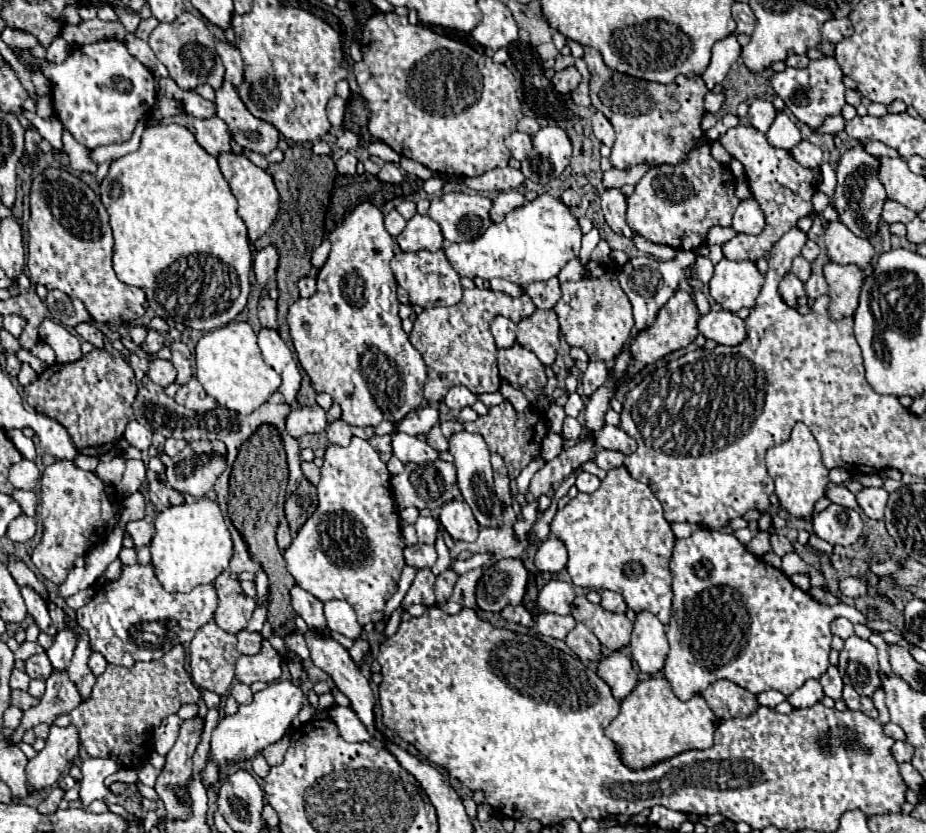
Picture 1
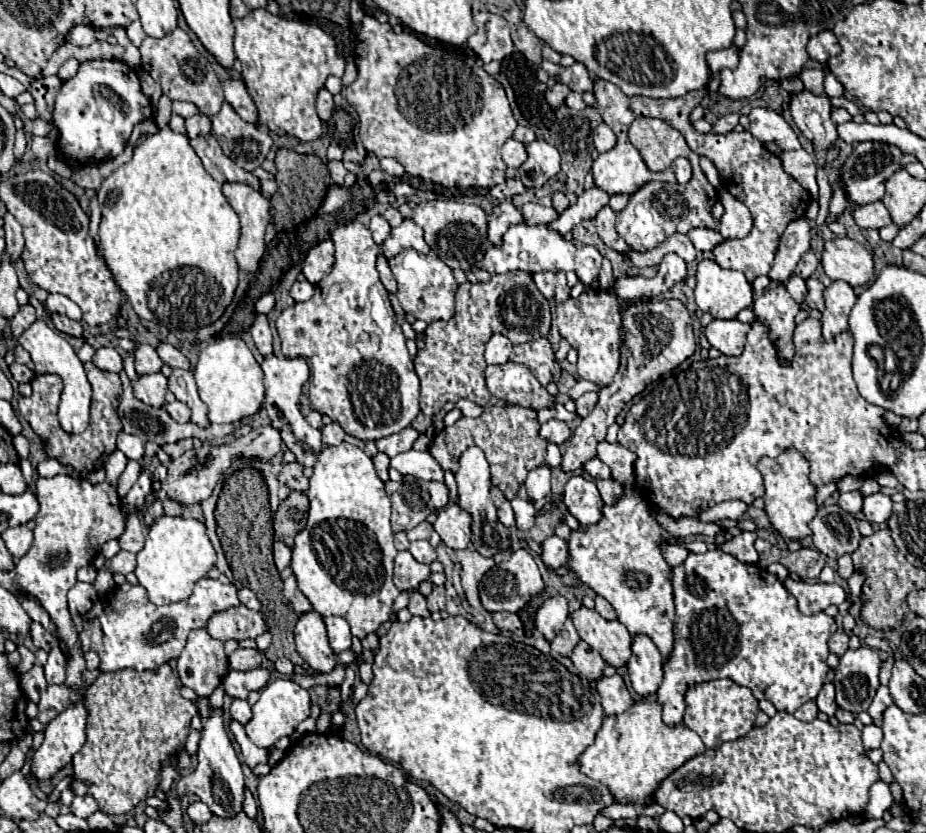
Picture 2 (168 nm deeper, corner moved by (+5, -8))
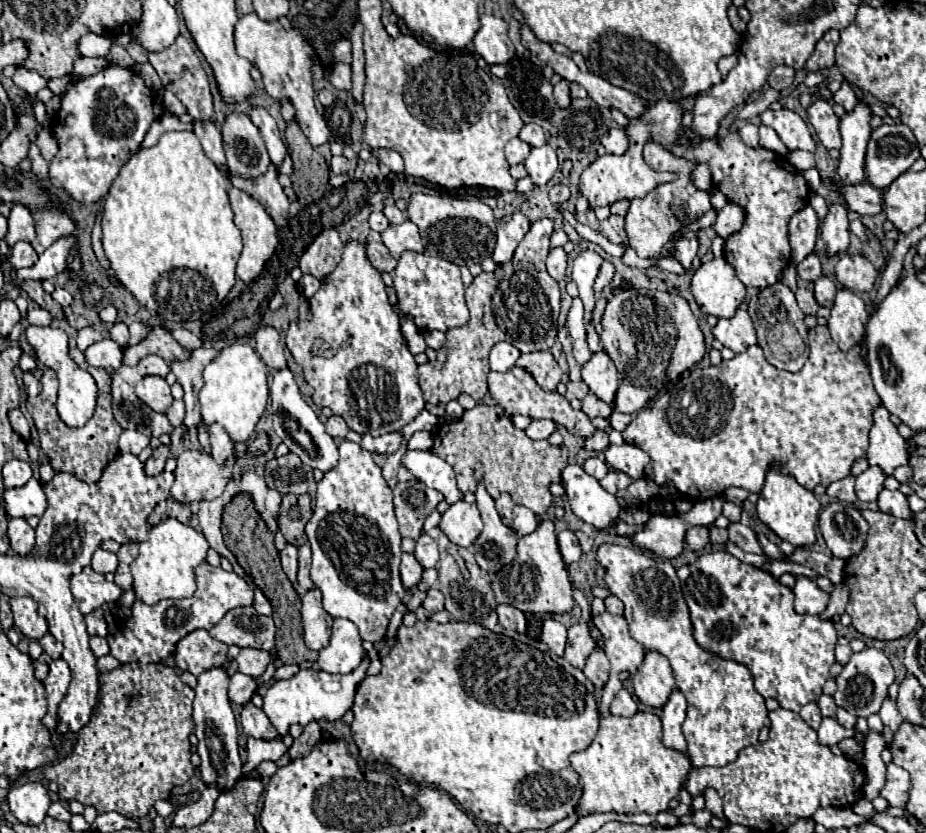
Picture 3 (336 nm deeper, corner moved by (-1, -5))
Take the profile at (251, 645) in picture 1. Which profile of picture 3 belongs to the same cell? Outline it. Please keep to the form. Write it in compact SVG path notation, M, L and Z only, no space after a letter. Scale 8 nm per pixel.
M240 649L238 657L236 657L236 663L238 663L240 673L258 679L266 671L266 667L270 663L270 653L252 651L252 649Z

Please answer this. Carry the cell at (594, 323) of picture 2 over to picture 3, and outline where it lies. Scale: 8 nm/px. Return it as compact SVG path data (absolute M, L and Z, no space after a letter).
M602 351L594 353L592 359L582 365L582 379L588 385L590 393L594 393L600 401L612 405L618 389L618 371L612 359Z

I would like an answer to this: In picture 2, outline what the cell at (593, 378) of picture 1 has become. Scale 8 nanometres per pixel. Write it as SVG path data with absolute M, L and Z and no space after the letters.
M586 392L586 394L582 394L582 396L576 400L576 412L584 418L586 414L590 414L590 410L592 410L594 404L596 404L596 400L598 400L598 394L596 394L596 392Z

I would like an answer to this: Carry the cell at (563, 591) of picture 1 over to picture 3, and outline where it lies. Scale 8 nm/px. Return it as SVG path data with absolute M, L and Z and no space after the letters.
M556 619L544 621L540 639L542 639L542 643L548 645L548 649L554 655L558 655L558 657L564 655L564 647L566 647L566 627L560 621L556 621Z

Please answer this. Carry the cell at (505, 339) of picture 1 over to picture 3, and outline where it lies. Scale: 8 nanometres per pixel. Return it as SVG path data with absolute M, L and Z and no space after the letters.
M496 343L490 351L490 367L492 371L498 373L506 373L516 365L516 359L520 357L520 351L516 347L512 347L510 343Z

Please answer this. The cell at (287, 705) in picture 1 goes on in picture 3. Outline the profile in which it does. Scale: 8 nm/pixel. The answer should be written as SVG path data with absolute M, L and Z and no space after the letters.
M364 659L362 665L348 675L326 673L326 671L316 671L316 669L300 669L294 677L276 681L274 685L268 687L262 709L266 711L272 725L280 731L280 735L286 735L292 723L308 725L310 721L328 721L328 723L338 721L352 707L356 685L366 677L368 663L370 659Z

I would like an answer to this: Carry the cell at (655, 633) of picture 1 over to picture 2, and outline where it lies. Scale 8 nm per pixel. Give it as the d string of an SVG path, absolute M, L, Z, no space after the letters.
M636 634L632 640L632 656L628 662L632 688L640 696L654 696L662 682L662 654L646 634Z

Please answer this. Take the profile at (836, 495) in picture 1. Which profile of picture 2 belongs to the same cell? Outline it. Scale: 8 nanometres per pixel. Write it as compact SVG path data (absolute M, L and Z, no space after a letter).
M846 492L846 494L840 494L840 500L838 500L838 506L850 514L858 514L862 510L862 496L858 492Z

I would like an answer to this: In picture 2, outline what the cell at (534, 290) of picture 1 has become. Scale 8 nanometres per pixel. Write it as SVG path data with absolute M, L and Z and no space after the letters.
M534 274L534 284L538 290L544 294L546 300L554 298L554 288L556 288L556 274Z

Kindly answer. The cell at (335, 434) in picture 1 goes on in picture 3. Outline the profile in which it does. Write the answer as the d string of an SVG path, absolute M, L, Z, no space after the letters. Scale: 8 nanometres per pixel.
M332 415L330 419L328 419L328 423L326 423L326 431L328 431L328 435L332 435L334 439L344 439L346 437L346 433L350 431L348 429L348 425L344 423L344 419L342 417L336 417L336 415Z

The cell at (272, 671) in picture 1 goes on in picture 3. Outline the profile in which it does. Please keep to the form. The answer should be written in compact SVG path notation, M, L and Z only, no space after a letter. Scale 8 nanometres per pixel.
M242 673L232 675L230 687L228 687L230 703L244 705L244 703L248 703L252 699L254 691L256 691L256 681L254 679L248 679L248 675L242 675Z

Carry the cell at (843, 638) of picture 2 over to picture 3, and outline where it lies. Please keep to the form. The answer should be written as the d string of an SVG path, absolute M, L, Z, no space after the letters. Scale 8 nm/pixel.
M840 637L840 639L838 639L838 643L836 643L836 663L846 665L846 663L848 663L848 659L850 659L850 655L852 655L850 643L848 643L844 637Z

